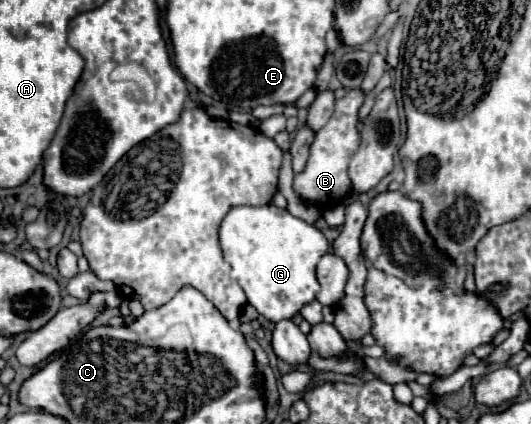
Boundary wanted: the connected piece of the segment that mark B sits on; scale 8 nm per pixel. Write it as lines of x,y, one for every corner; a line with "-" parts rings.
358,88
350,90
342,100
336,102
336,110
334,110
332,118
328,120
328,124
316,132
316,138
310,146
308,164
306,164
304,172
294,176
294,192
304,202
310,202
310,204
326,210
326,208
334,208
334,206
342,204
344,202
342,198
346,198
350,194
352,186
350,186
350,178
348,178
348,164
360,144
356,124
358,124
358,108
362,106
362,102
364,102
362,90
358,90

